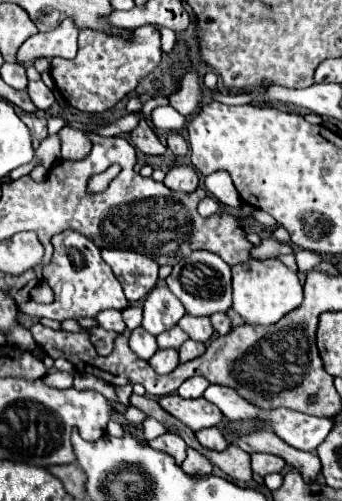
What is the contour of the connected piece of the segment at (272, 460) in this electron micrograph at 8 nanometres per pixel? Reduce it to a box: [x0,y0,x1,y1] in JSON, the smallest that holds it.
[251,453,287,477]

